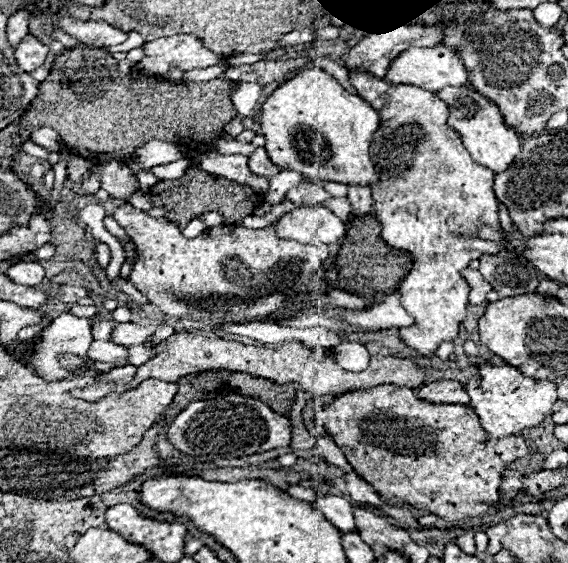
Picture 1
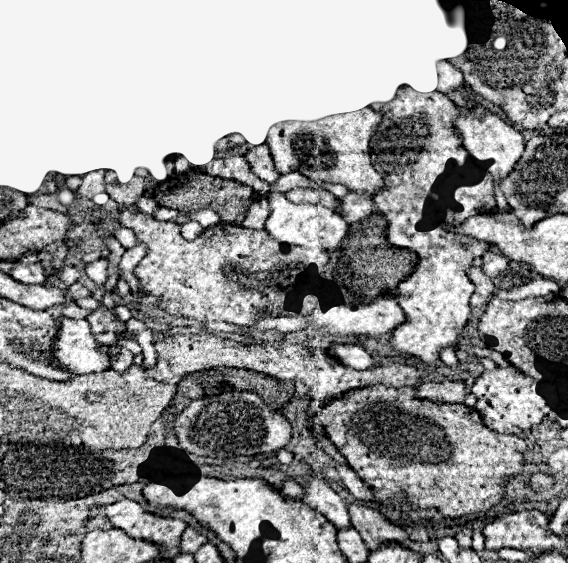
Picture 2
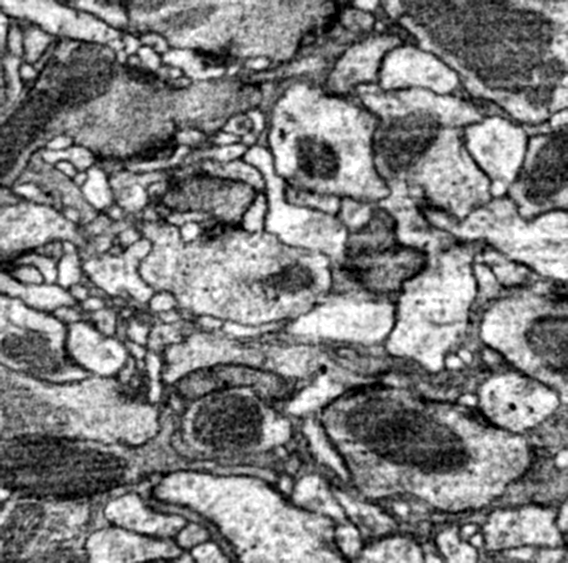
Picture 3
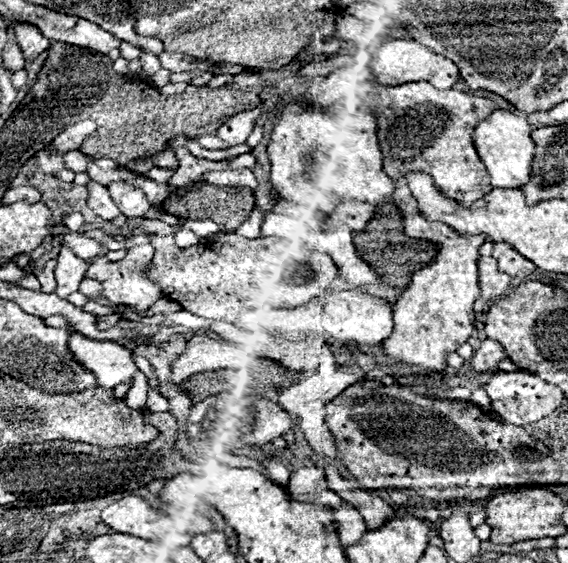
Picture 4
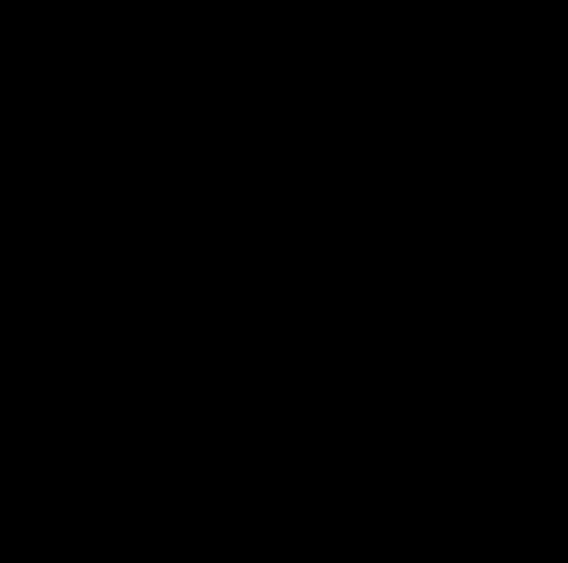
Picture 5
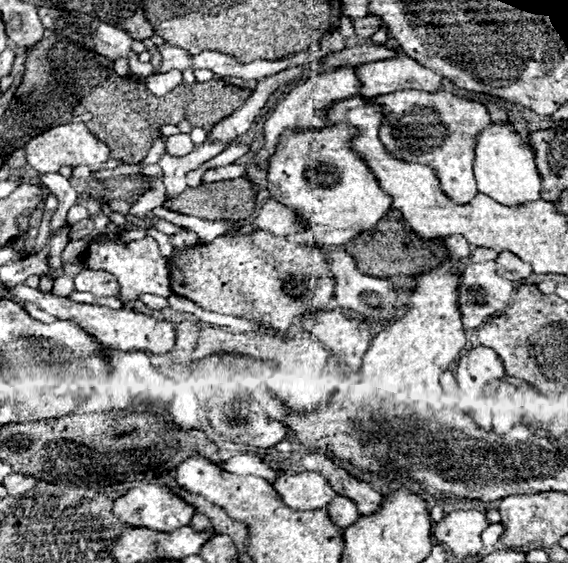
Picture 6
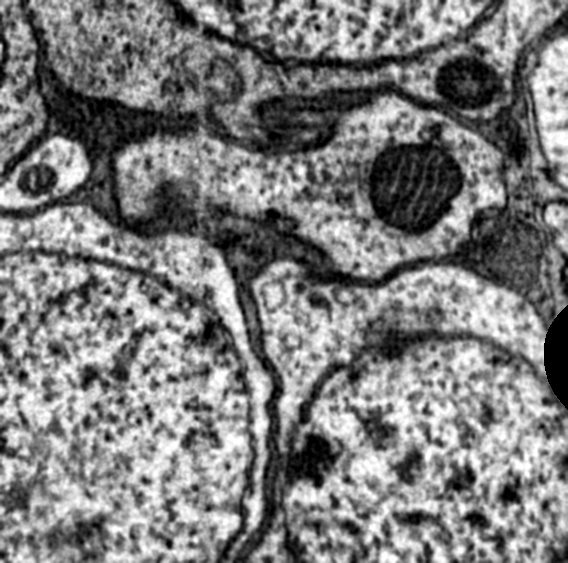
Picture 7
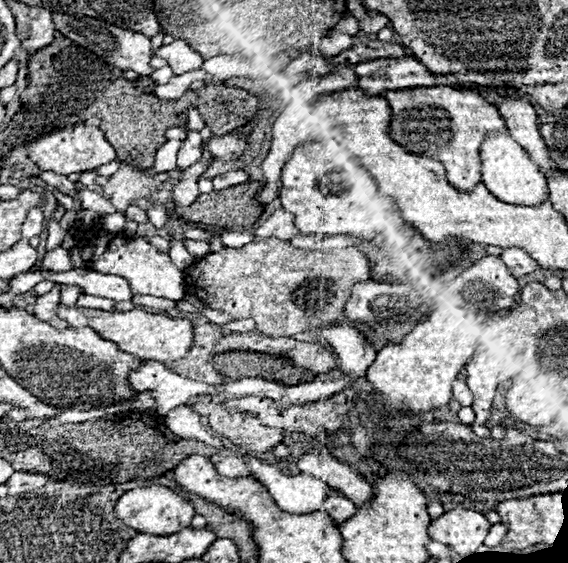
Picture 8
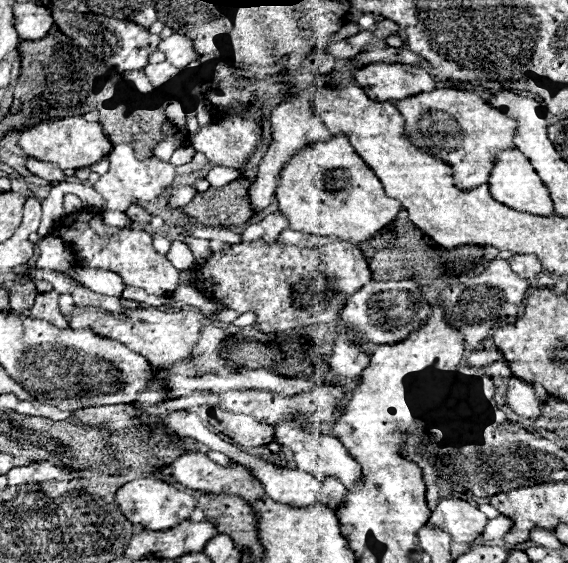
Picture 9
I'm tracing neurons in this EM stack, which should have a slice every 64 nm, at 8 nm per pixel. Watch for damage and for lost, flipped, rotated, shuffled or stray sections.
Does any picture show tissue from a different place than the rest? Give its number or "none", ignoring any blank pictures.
7

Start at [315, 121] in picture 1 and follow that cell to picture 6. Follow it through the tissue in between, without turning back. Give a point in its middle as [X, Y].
[317, 174]

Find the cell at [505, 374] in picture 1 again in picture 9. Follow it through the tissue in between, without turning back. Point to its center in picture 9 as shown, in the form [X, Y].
[522, 400]

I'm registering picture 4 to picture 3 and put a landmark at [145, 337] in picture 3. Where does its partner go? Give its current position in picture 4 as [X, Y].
[142, 343]

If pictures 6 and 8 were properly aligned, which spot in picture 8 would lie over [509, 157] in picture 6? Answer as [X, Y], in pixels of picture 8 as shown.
[511, 153]

